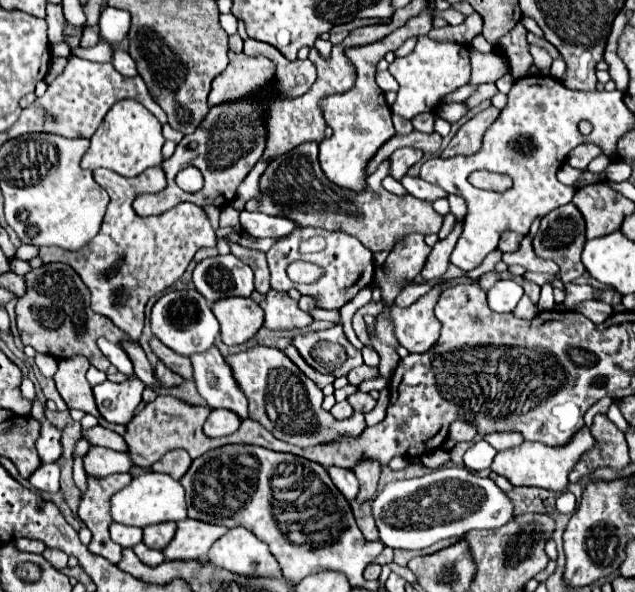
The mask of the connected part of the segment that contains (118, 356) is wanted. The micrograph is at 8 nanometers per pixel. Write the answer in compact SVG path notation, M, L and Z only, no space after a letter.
M105 338L97 340L97 346L101 348L101 352L109 358L109 362L125 376L133 376L133 364L129 360L129 356L123 352L123 348L119 344L111 344Z

